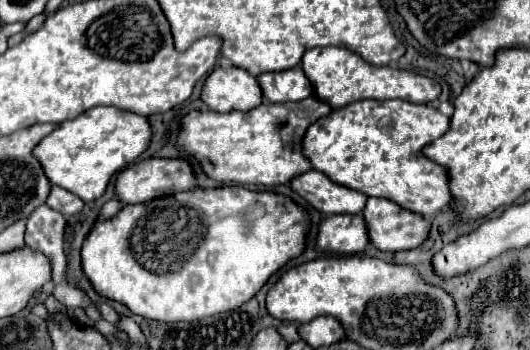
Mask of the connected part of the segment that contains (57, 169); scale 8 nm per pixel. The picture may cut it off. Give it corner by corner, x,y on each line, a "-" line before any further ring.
95,106
73,120
61,122
59,128
39,142
33,156
43,164
43,172
53,186
69,190
83,202
91,202
105,192
109,180
121,168
133,164
145,152
149,140
151,128
147,118
111,106

